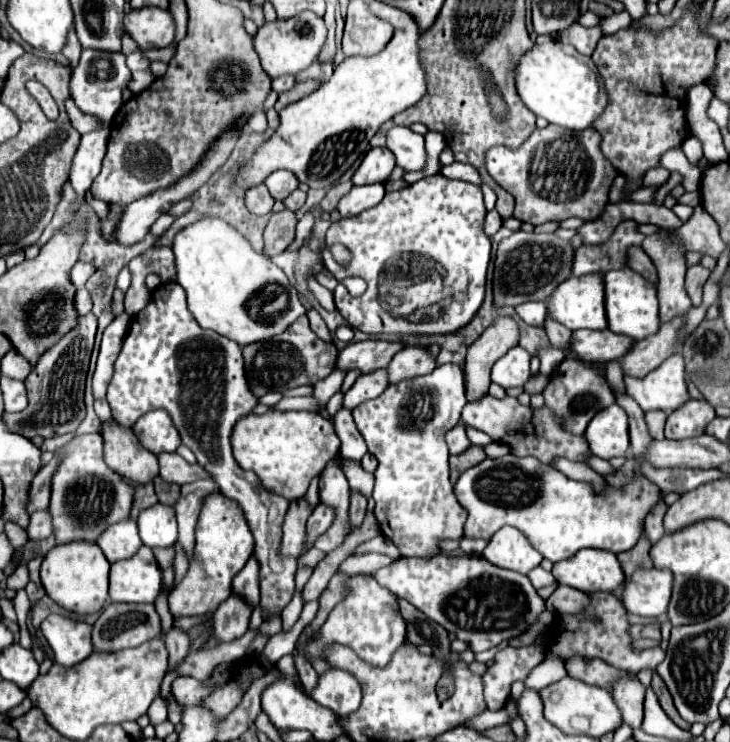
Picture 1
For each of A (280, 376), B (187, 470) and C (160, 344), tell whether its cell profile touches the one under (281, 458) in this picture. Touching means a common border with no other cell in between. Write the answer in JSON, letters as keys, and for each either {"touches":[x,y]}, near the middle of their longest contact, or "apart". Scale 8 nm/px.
{"A":"apart","B":"apart","C":{"touches":[251,470]}}

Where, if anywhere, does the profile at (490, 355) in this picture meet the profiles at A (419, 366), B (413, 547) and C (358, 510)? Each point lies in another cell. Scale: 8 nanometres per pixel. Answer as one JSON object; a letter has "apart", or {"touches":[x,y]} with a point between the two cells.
{"A":"apart","B":{"touches":[464,384]},"C":"apart"}

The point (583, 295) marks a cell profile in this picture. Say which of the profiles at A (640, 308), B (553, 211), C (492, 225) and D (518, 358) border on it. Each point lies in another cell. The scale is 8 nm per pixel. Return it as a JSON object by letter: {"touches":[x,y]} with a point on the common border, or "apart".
{"A":{"touches":[604,301]},"B":"apart","C":"apart","D":"apart"}

